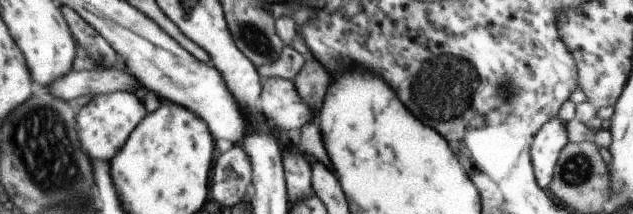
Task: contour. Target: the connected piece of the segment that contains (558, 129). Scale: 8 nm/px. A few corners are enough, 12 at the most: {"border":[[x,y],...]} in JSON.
{"border":[[558,117],[534,134],[529,154],[537,184],[548,190],[569,142]]}

